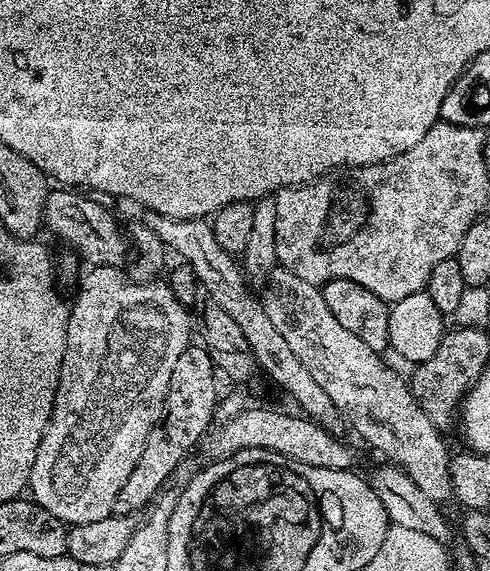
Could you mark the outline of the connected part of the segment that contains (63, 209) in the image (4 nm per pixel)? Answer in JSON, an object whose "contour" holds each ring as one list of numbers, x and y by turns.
{"contour":[[75,189,48,190,43,210,43,227,51,230,67,246,64,248,74,252,84,264,91,267,123,267,126,264,127,251,129,259,128,236,124,228,123,231,119,228,114,213,109,208,102,207,98,201,100,202,98,198]]}

